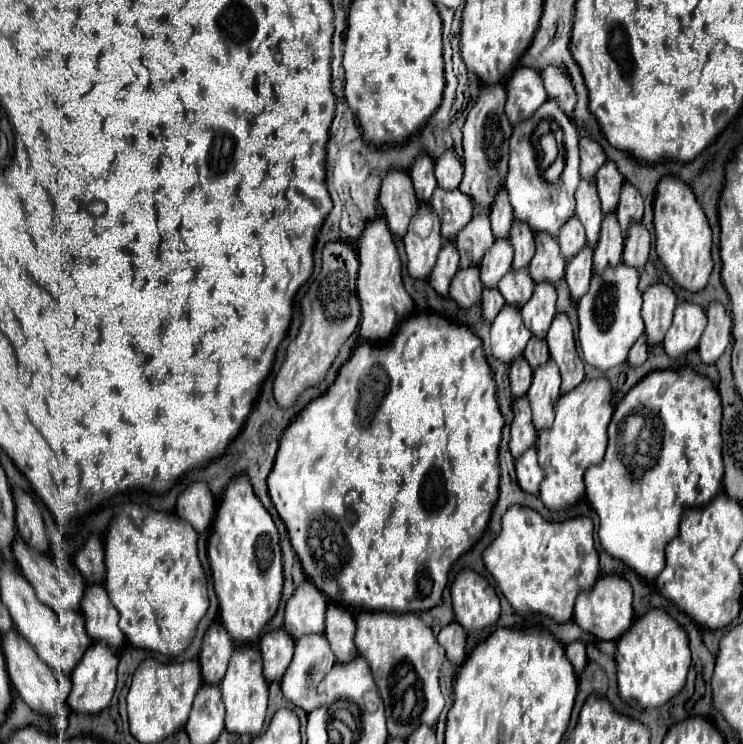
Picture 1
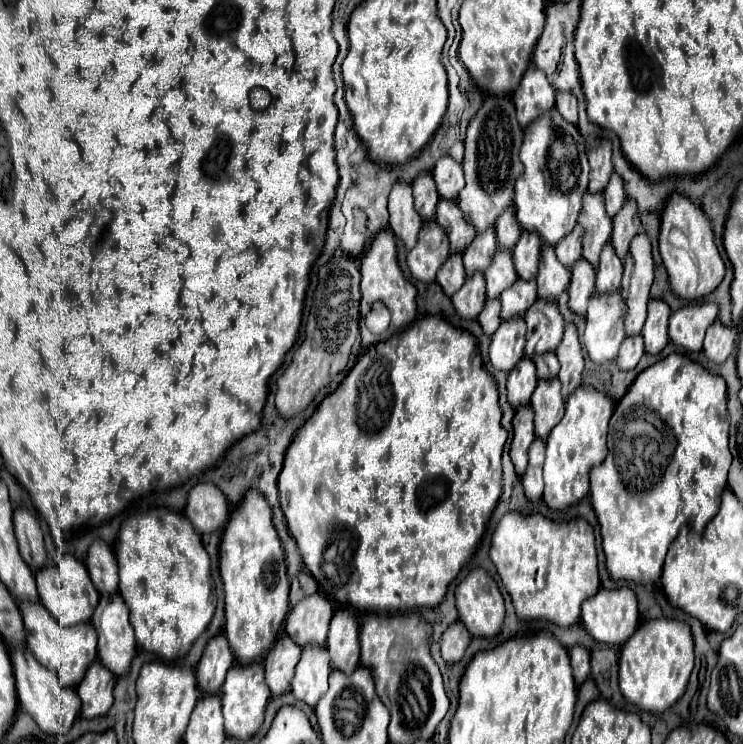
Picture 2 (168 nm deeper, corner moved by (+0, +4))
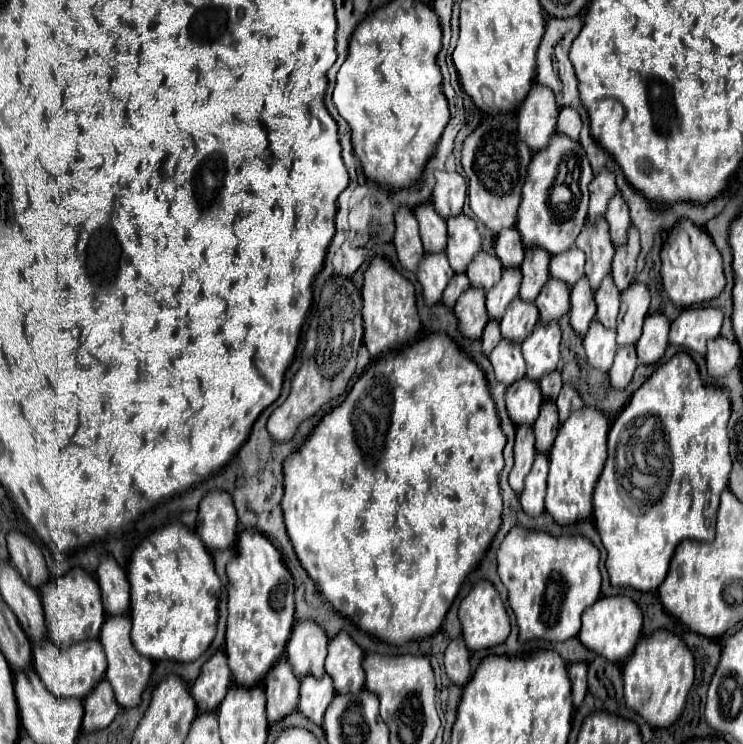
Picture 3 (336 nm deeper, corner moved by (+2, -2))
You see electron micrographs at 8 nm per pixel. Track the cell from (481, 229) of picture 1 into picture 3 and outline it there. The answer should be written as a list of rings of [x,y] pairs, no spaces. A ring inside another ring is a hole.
[[[484,250],[466,268],[466,274],[470,278],[470,286],[474,286],[474,288],[480,286],[484,290],[490,290],[500,280],[500,272],[502,272],[500,260],[496,256],[486,254]]]

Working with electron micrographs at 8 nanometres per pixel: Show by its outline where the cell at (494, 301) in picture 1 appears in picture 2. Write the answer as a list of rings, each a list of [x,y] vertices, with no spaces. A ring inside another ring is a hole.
[[[488,300],[486,306],[484,306],[484,310],[478,316],[478,322],[482,324],[484,334],[492,336],[496,332],[496,328],[502,324],[502,318],[500,318],[500,300],[496,300],[496,302]]]

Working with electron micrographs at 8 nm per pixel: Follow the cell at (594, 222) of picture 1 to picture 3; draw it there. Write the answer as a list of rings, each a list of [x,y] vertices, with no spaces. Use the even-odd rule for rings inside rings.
[[[598,218],[594,224],[586,222],[582,232],[578,234],[574,246],[582,248],[586,254],[586,278],[590,280],[590,286],[596,290],[600,280],[610,274],[612,270],[612,256],[614,256],[614,244],[608,234],[608,224],[604,218]]]

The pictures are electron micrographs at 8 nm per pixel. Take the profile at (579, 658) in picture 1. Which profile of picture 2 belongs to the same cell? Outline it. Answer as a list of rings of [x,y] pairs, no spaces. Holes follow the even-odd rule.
[[[574,646],[570,650],[570,660],[572,660],[572,672],[576,678],[576,684],[580,686],[590,674],[590,652],[582,646]]]

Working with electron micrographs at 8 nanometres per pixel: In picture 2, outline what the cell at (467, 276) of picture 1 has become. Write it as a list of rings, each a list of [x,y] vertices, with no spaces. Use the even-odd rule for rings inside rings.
[[[474,274],[472,278],[466,278],[464,286],[452,296],[452,304],[456,308],[456,314],[462,318],[476,318],[480,310],[486,304],[486,282],[482,274]]]

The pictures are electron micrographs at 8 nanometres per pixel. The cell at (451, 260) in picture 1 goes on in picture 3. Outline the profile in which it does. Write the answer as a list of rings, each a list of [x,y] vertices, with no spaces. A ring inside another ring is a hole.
[[[464,272],[454,274],[454,276],[452,276],[452,280],[448,282],[448,286],[446,286],[446,290],[444,290],[444,294],[442,294],[442,304],[444,304],[444,306],[448,306],[448,308],[452,308],[452,306],[456,304],[456,300],[460,298],[460,294],[462,294],[464,290],[468,290],[468,288],[470,288],[468,276],[466,276]]]

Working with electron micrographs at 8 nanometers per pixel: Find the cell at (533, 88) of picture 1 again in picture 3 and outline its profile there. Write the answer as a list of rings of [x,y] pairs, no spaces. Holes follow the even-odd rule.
[[[534,82],[518,108],[518,132],[532,152],[546,148],[550,136],[556,132],[556,118],[558,106],[554,92],[544,84]]]

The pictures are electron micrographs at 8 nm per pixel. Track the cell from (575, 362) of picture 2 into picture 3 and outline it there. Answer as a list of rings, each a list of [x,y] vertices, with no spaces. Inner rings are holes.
[[[564,384],[562,392],[560,392],[558,400],[556,400],[556,406],[558,406],[558,412],[560,412],[560,422],[564,422],[570,412],[580,410],[584,404],[582,404],[582,398],[578,396],[576,388],[572,384]]]

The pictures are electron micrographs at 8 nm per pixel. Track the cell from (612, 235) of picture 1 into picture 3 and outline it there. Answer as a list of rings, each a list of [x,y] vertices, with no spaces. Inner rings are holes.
[[[606,274],[600,288],[596,290],[596,320],[602,322],[604,328],[616,328],[616,316],[618,316],[618,298],[620,292],[612,282],[612,276]]]

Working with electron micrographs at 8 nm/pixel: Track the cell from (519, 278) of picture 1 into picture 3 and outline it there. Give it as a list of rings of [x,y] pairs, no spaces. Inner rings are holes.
[[[514,300],[508,304],[506,314],[500,320],[500,332],[506,340],[516,340],[522,342],[538,322],[538,308],[534,302],[524,302],[524,300]]]

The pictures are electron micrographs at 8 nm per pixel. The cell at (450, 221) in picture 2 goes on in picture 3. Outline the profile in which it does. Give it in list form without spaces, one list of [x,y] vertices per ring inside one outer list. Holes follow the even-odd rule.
[[[452,216],[448,224],[448,248],[446,256],[454,272],[464,272],[468,262],[482,250],[482,240],[476,228],[476,222],[468,216]]]

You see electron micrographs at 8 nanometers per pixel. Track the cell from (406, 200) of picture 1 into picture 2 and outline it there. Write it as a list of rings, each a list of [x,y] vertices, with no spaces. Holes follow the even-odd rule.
[[[396,182],[388,200],[390,226],[392,232],[404,242],[406,250],[412,250],[418,242],[418,232],[422,228],[422,218],[416,214],[412,204],[412,186],[406,182]]]

